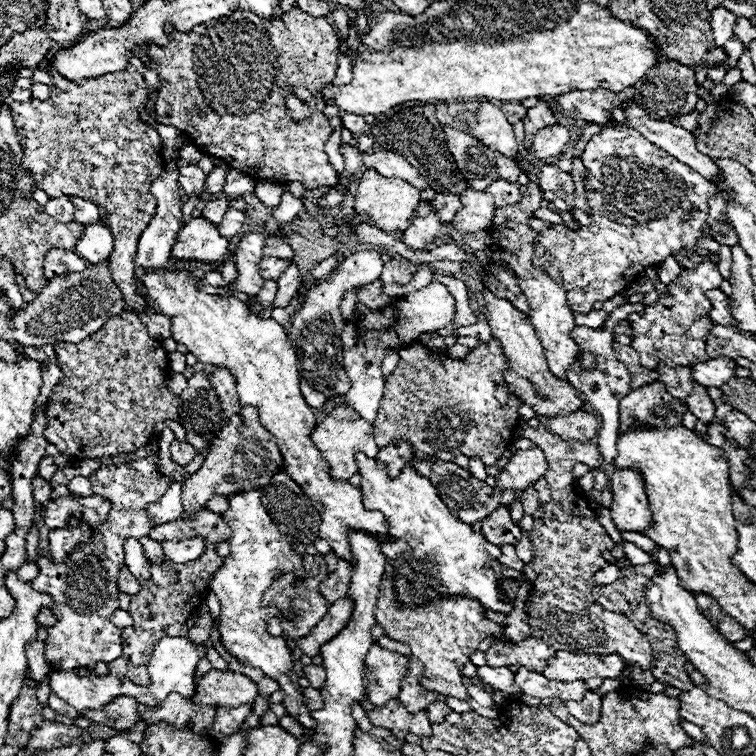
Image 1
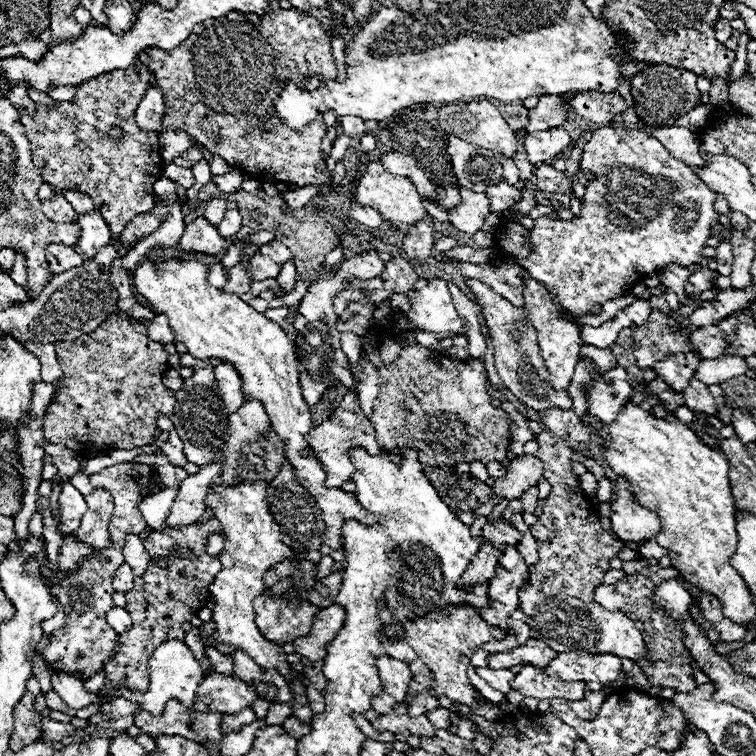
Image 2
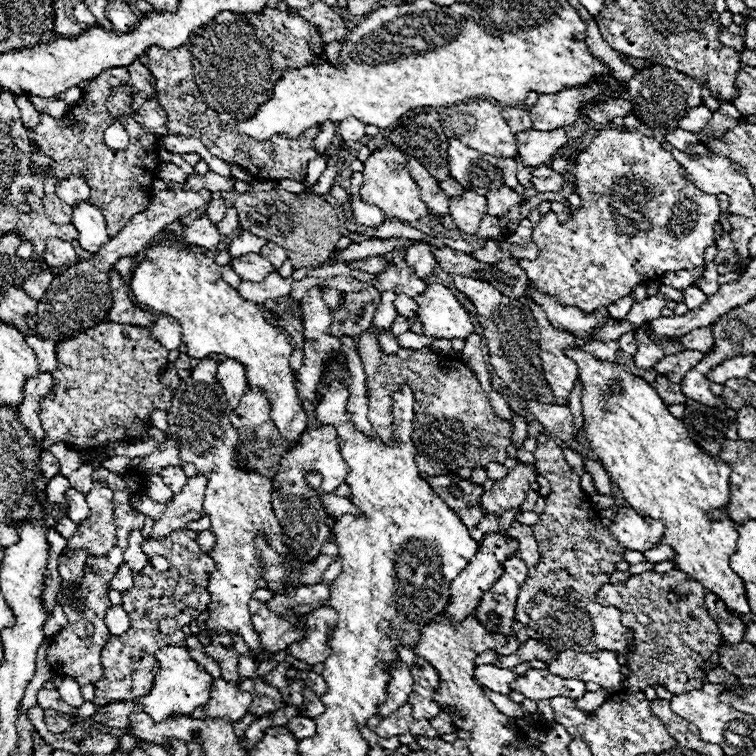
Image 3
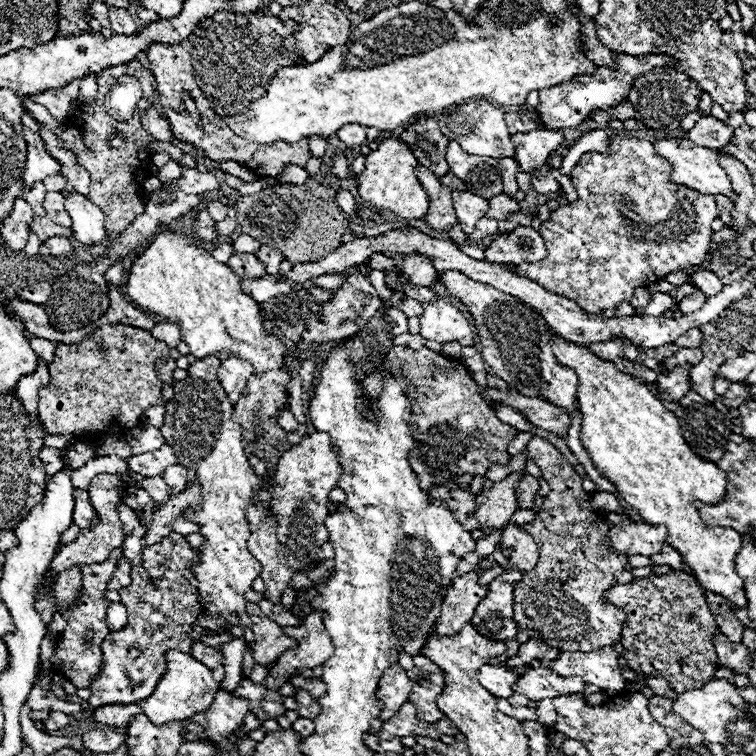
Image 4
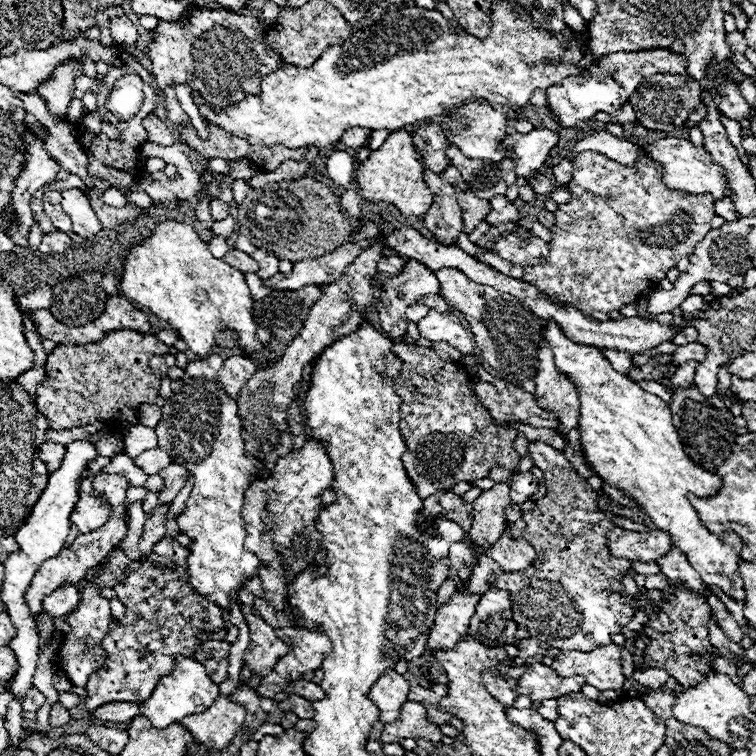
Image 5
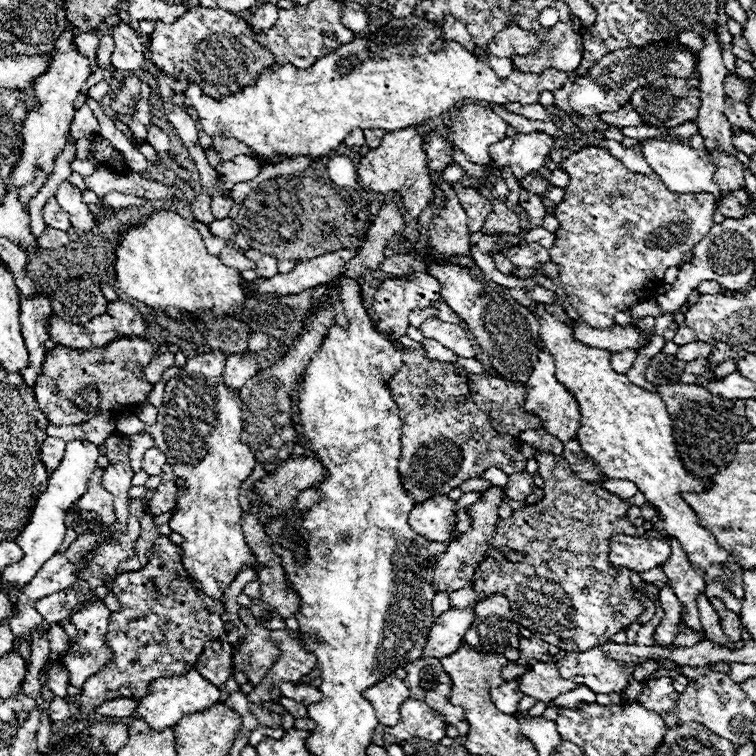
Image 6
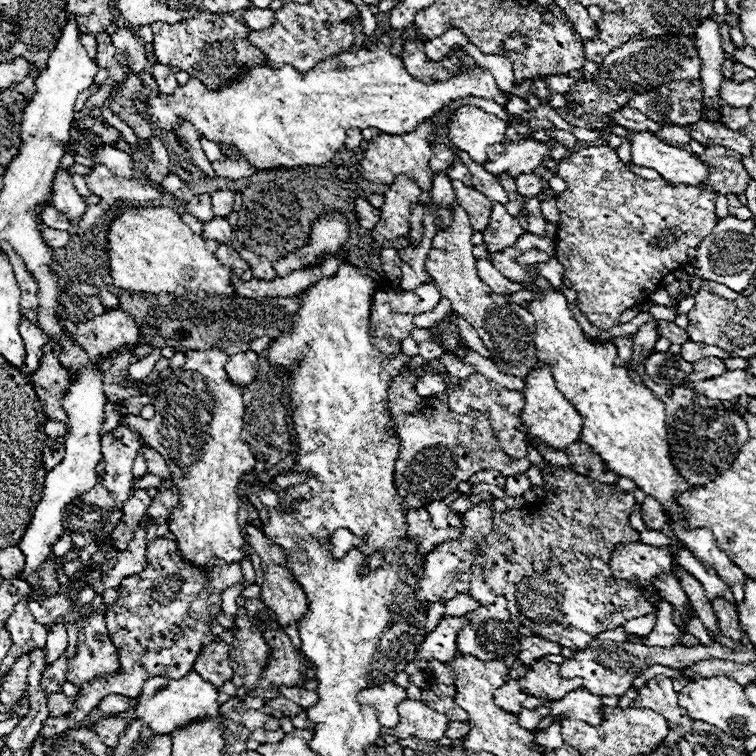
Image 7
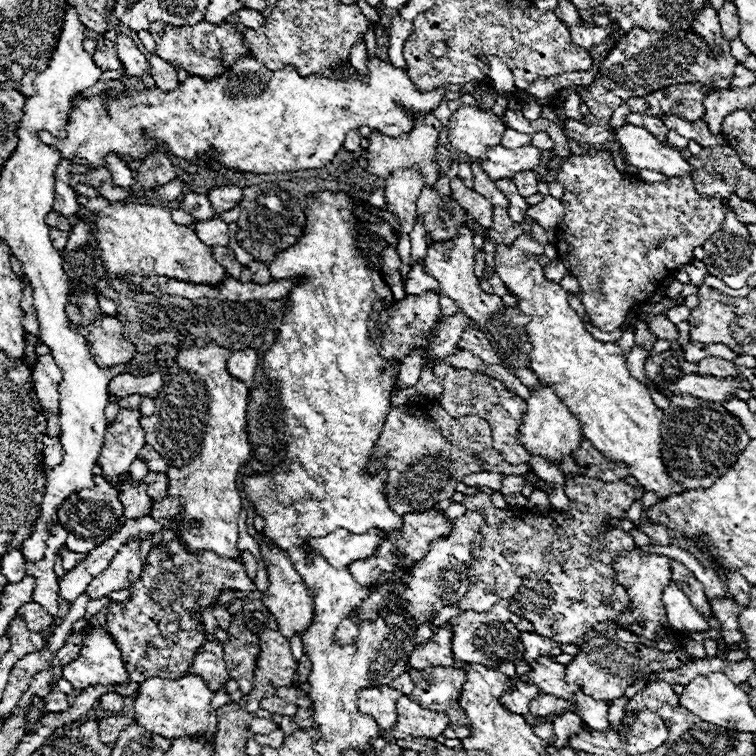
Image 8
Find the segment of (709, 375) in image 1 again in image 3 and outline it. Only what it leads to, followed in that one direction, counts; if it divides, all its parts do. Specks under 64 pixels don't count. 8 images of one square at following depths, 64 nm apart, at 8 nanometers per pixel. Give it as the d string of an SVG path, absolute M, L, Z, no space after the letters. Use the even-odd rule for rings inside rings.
M736 356L736 358L724 360L722 364L714 366L708 372L708 380L724 384L730 378L746 378L746 374L752 370L752 358L754 356Z

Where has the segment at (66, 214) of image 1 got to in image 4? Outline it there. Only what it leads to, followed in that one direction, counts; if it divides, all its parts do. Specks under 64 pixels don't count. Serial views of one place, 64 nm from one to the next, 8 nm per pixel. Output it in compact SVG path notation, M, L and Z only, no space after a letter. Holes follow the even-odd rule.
M46 192L44 210L46 210L48 218L52 218L52 222L56 222L60 226L72 226L72 220L64 208L64 198L60 192Z

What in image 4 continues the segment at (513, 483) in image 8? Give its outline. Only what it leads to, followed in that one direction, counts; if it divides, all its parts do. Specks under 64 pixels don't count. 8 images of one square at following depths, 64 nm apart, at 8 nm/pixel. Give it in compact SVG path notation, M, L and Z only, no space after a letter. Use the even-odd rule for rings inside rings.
M530 476L524 478L524 482L520 482L520 508L532 508L534 500L538 496L538 478Z

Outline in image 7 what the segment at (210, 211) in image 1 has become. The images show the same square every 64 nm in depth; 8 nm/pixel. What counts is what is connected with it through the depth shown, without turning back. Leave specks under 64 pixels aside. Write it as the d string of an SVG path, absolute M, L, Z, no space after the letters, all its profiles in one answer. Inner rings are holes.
M234 190L230 194L212 194L212 210L216 216L226 218L234 206Z

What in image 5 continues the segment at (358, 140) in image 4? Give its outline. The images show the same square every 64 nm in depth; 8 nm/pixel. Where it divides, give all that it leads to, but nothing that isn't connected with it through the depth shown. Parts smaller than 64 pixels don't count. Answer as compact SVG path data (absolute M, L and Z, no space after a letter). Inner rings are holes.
M352 128L352 130L344 130L340 142L344 142L350 148L362 148L368 140L368 130L364 128Z

